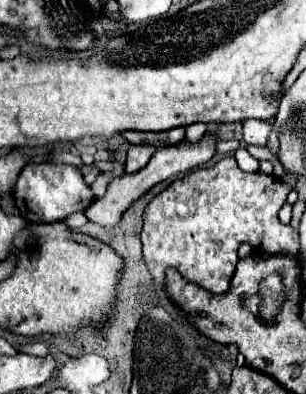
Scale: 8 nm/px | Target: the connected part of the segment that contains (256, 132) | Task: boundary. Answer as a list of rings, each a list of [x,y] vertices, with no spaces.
[[[246,119],[242,121],[242,135],[248,145],[266,145],[272,125],[260,119]]]

